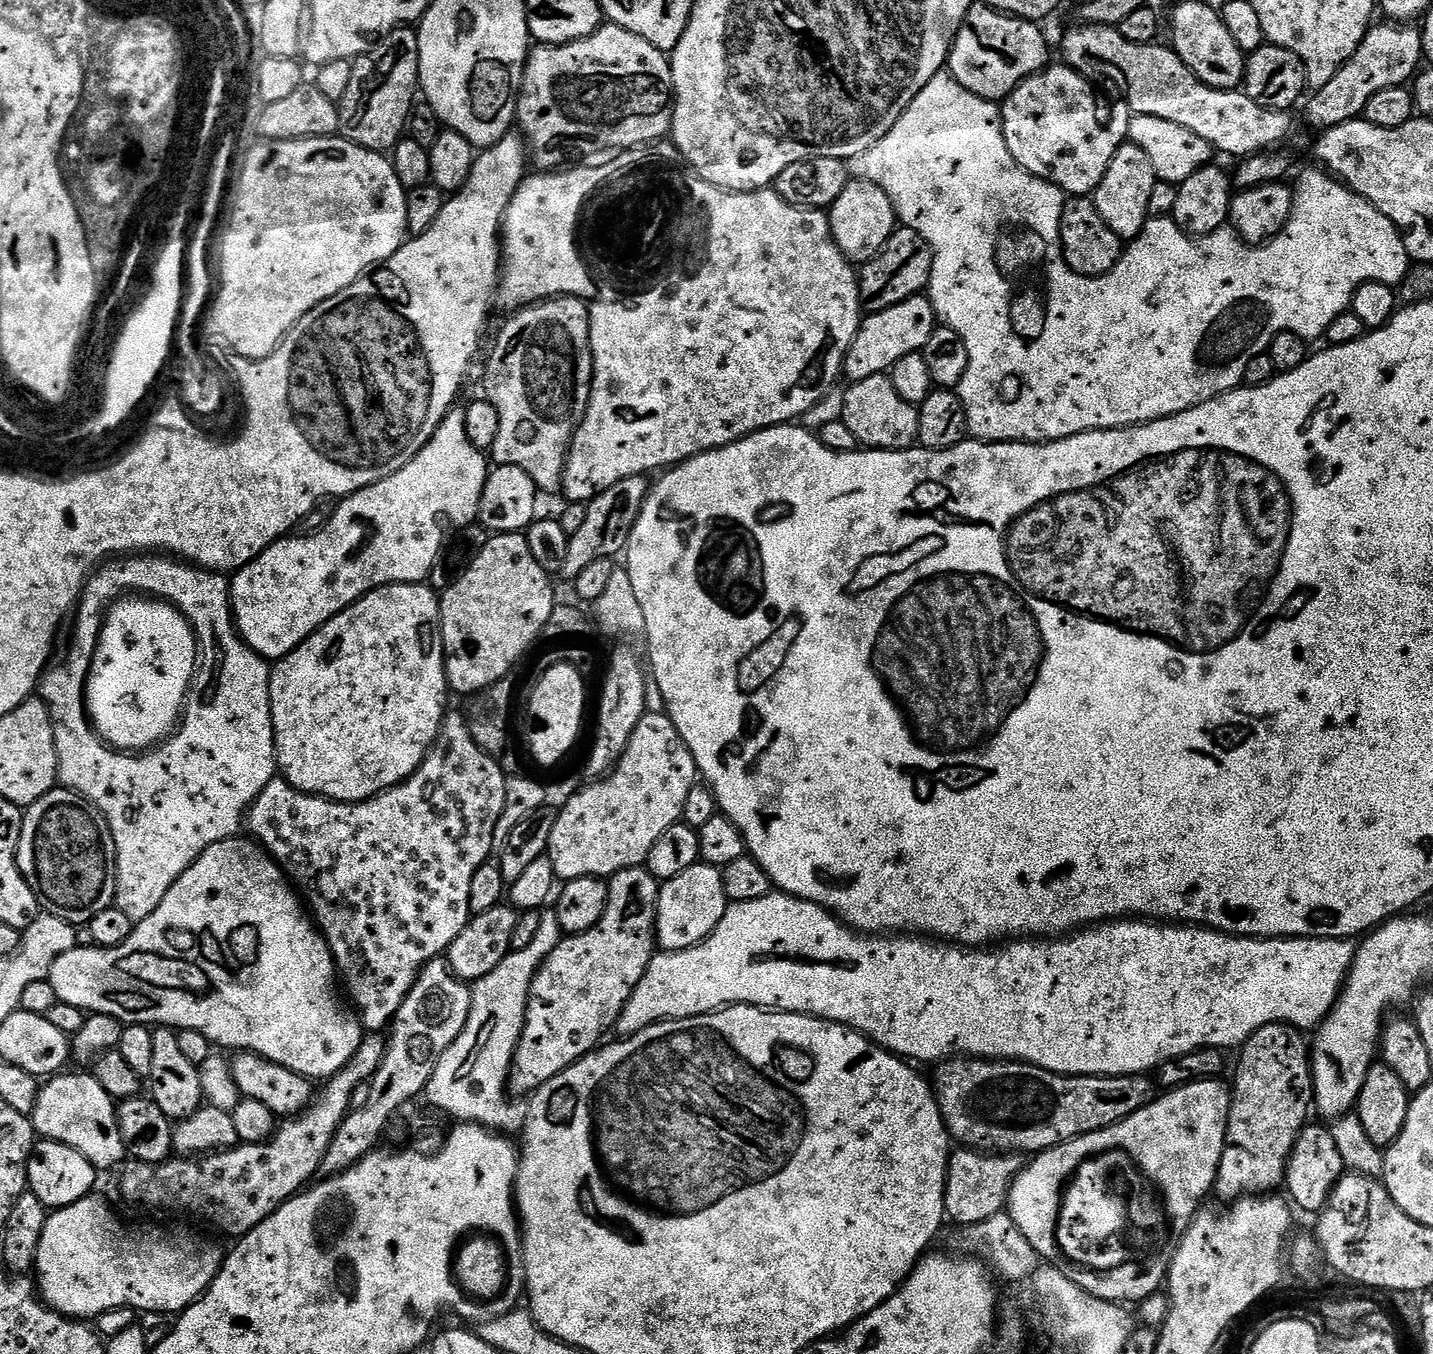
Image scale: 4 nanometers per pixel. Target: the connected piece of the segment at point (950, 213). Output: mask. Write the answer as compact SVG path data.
M950 74L933 75L930 82L910 102L910 106L894 122L894 126L870 150L846 161L849 177L874 182L886 192L886 198L896 211L896 219L910 230L918 230L932 251L932 269L926 295L931 300L936 319L943 327L954 330L962 342L966 342L968 365L958 389L962 406L968 415L968 431L977 440L994 444L1043 444L1050 440L1070 438L1074 434L1106 430L1107 428L1130 428L1133 424L1148 424L1179 412L1190 410L1207 400L1213 400L1224 392L1230 392L1244 384L1246 366L1250 358L1265 355L1274 338L1283 332L1293 332L1309 342L1323 337L1330 322L1338 314L1353 307L1355 292L1364 283L1384 283L1399 286L1408 274L1410 257L1400 229L1386 218L1374 205L1340 183L1335 176L1324 170L1304 172L1294 184L1294 206L1286 226L1266 244L1253 246L1243 243L1231 230L1211 232L1209 236L1191 237L1181 232L1170 218L1152 218L1142 231L1121 251L1120 260L1105 276L1079 276L1064 260L1064 247L1060 244L1060 219L1064 213L1066 194L1049 180L1030 174L1010 154L1004 131L1000 125L1000 108L993 101L970 94Z

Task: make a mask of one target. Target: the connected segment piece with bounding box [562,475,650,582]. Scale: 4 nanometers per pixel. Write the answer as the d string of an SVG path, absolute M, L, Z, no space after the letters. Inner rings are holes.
M647 475L622 478L622 482L610 486L610 490L587 501L588 513L586 522L582 522L582 530L578 530L578 534L568 538L563 579L568 579L568 582L575 581L576 576L582 574L582 570L586 570L586 566L590 566L590 562L611 560L619 557L619 552L621 555L627 549L628 535L634 530L634 522L638 522L640 511L649 491L650 480Z

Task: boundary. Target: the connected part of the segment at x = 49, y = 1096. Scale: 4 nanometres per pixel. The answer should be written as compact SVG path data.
M57 1074L41 1087L38 1102L31 1114L32 1127L37 1137L57 1140L82 1154L98 1170L123 1165L126 1160L122 1134L118 1130L116 1110L117 1101L113 1100L102 1085L91 1074L68 1076Z

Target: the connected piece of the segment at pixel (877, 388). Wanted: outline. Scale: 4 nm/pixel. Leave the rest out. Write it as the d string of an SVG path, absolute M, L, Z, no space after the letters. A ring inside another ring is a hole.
M874 374L874 378L862 378L849 383L847 386L849 388L846 388L844 392L843 422L853 432L857 445L868 450L879 450L881 452L906 452L917 443L919 407L906 402L906 398L902 398L902 394L898 394L898 390L894 388L891 375Z

